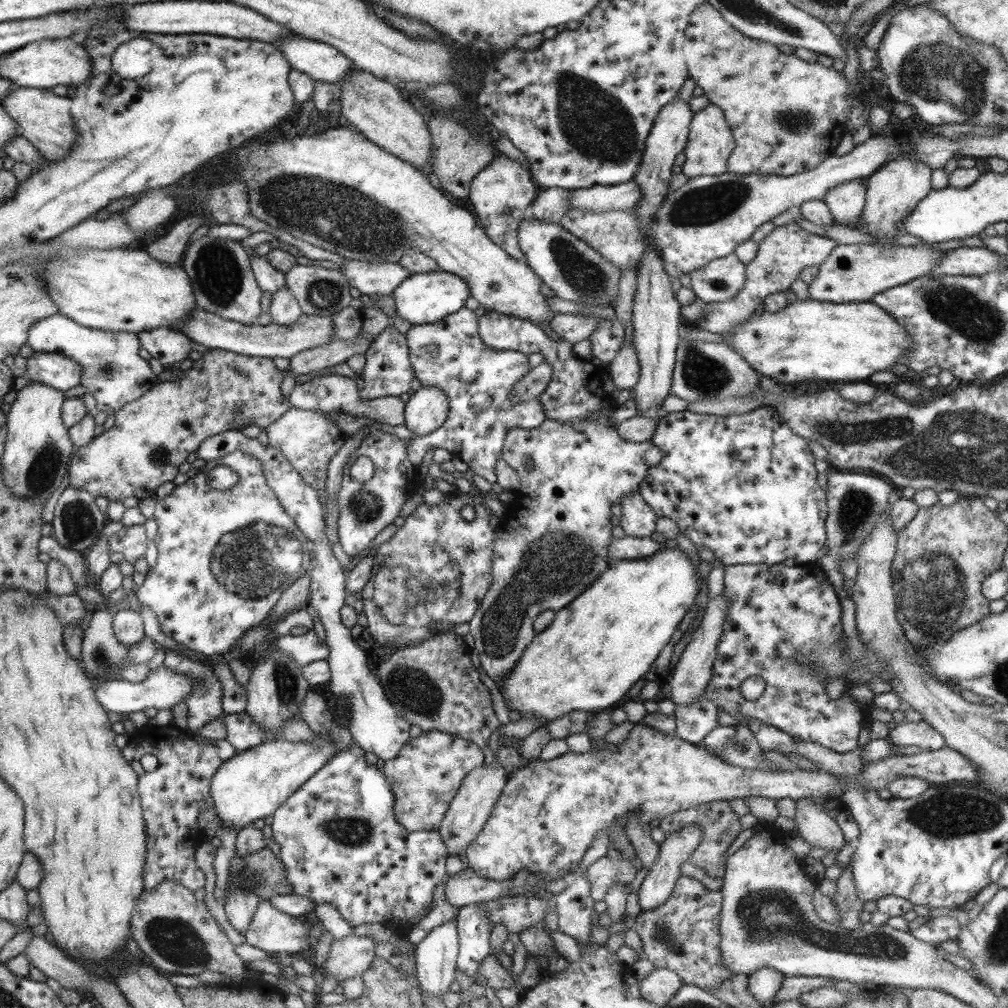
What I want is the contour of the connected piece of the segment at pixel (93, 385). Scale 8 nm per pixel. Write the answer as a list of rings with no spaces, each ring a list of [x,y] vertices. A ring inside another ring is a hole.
[[[55,314],[43,322],[35,322],[35,326],[29,328],[27,346],[33,348],[33,352],[59,354],[77,362],[83,368],[79,386],[83,386],[85,394],[91,394],[97,402],[97,408],[93,412],[115,414],[157,386],[157,376],[153,376],[149,364],[137,356],[137,350],[141,348],[139,336],[131,332],[93,330],[77,324],[63,314]]]

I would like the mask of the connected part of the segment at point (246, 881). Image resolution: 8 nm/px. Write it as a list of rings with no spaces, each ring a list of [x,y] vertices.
[[[263,848],[255,854],[243,856],[243,862],[245,862],[243,872],[239,874],[239,870],[237,870],[233,876],[229,876],[229,880],[225,884],[225,894],[221,898],[223,906],[231,892],[229,890],[231,884],[237,884],[243,896],[255,894],[261,902],[269,900],[273,894],[291,896],[291,886],[283,878],[285,864],[275,854],[271,854],[271,850]]]

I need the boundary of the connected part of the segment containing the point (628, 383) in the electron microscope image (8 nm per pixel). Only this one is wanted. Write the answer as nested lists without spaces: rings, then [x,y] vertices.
[[[623,344],[621,350],[615,354],[615,360],[607,364],[605,372],[609,372],[615,390],[631,390],[639,382],[641,376],[641,364],[637,358],[637,352],[631,344]]]

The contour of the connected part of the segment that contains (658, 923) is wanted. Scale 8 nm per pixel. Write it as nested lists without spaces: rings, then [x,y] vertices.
[[[681,876],[675,882],[675,890],[661,906],[641,910],[633,930],[639,934],[643,956],[653,964],[653,970],[673,970],[681,978],[683,986],[697,986],[709,994],[725,980],[731,980],[735,974],[721,964],[719,954],[721,904],[721,892],[711,892],[697,880]]]

